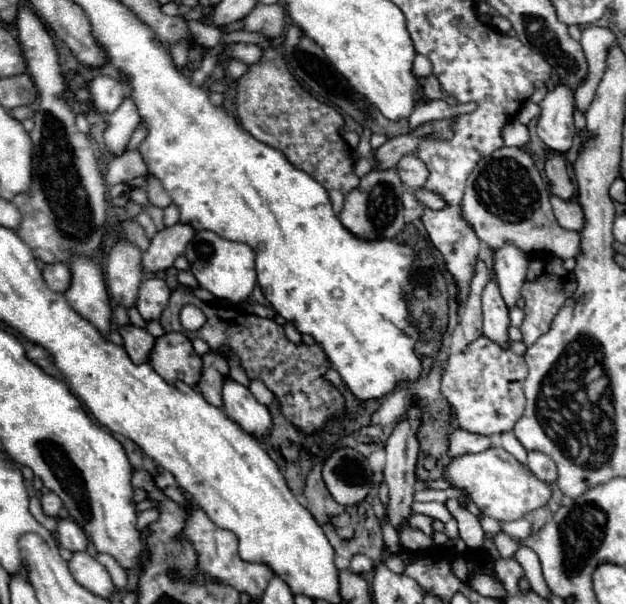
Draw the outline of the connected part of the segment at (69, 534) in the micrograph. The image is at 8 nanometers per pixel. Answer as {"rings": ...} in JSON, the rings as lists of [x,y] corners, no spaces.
{"rings":[[[60,519],[58,523],[58,535],[60,535],[60,543],[62,547],[70,549],[70,551],[86,551],[88,547],[88,535],[84,533],[84,529],[74,521],[74,519]]]}

